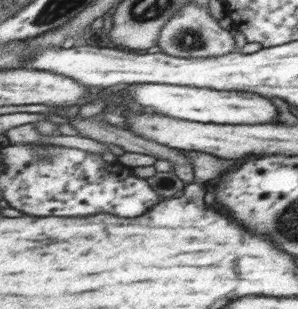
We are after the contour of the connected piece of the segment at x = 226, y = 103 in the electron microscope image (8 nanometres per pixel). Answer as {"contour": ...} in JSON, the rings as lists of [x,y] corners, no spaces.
{"contour":[[[133,84],[127,87],[129,96],[137,103],[156,109],[158,113],[196,121],[219,125],[257,125],[270,124],[273,119],[279,122],[279,110],[270,99],[249,92],[225,92],[223,89],[209,89],[193,85],[171,84]]]}

